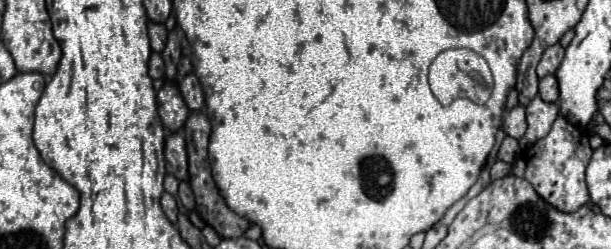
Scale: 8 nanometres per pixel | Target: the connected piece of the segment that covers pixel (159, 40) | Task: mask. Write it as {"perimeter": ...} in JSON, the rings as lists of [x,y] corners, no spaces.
{"perimeter":[[[148,23],[148,35],[150,35],[150,45],[152,51],[162,53],[166,47],[166,39],[168,39],[168,31],[164,25],[160,23]]]}

